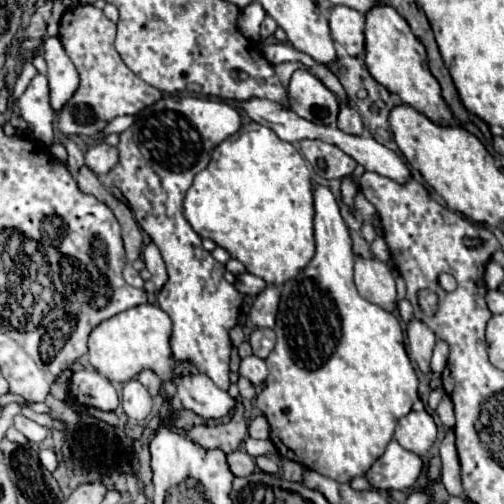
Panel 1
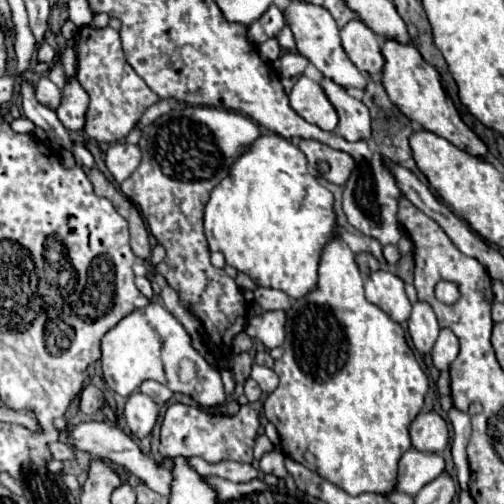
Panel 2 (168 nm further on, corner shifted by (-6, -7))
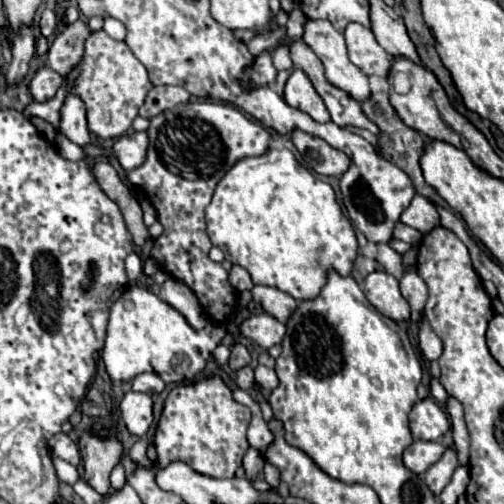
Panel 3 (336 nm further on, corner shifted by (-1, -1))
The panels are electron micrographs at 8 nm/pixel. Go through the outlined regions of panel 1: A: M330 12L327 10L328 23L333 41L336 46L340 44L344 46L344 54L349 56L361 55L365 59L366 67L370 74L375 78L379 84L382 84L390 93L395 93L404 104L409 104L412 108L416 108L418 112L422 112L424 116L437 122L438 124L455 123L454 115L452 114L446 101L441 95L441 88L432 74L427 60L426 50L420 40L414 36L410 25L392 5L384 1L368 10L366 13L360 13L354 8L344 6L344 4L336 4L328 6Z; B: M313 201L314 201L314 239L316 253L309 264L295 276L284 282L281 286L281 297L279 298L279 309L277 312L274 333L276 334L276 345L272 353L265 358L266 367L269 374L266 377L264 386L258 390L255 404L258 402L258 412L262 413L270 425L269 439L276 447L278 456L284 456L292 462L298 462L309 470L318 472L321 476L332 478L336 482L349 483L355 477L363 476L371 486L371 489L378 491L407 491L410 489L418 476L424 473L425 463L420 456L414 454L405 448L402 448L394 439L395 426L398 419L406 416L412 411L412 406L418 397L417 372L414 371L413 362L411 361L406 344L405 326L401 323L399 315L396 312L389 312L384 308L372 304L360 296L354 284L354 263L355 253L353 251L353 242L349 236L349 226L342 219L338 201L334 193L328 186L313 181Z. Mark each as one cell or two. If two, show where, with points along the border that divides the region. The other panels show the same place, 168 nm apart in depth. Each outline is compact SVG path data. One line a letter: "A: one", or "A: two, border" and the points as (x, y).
A: two, border (365, 13), (363, 34), (362, 55)
B: two, border (393, 438), (365, 472), (365, 476)

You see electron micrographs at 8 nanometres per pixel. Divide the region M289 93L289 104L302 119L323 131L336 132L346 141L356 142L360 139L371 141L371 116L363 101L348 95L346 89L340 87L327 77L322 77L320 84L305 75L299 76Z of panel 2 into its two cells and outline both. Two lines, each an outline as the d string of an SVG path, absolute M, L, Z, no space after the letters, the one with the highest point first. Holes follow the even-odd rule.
M305 75L299 76L289 93L289 104L302 119L323 131L335 132L338 114L322 86Z
M322 77L319 85L338 114L336 134L349 142L371 141L371 116L363 101L354 99L346 89L327 77Z

